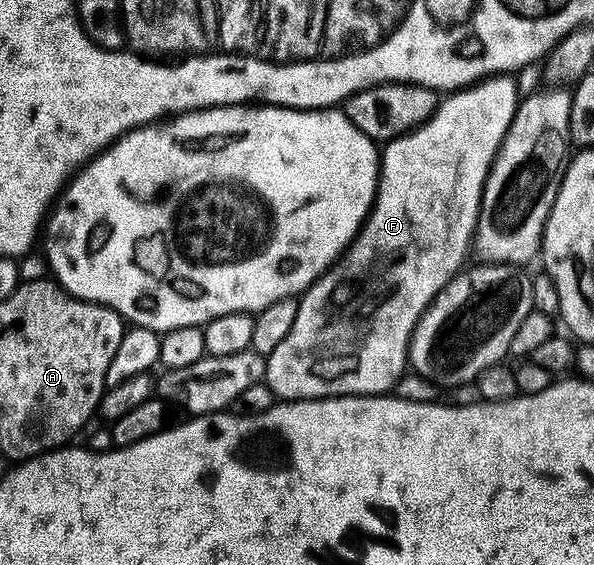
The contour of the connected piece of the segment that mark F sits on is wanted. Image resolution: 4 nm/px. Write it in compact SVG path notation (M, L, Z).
M506 74L483 78L461 90L451 91L447 96L450 97L447 100L445 97L424 123L411 131L403 132L400 136L395 136L392 140L385 141L380 152L378 188L374 192L374 202L370 206L370 213L358 230L358 235L351 240L346 251L305 292L301 293L296 310L296 322L292 322L292 330L288 330L284 342L280 342L280 346L276 346L276 350L272 350L272 354L266 357L264 380L274 391L275 397L289 402L321 400L327 396L376 396L389 393L407 371L410 337L414 335L418 319L434 297L442 291L444 285L458 275L463 267L462 259L465 258L466 251L471 251L474 230L478 227L478 209L482 206L482 188L486 185L486 175L490 173L490 165L494 162L498 147L502 145L502 139L506 137L506 131L514 123L514 111L518 109L520 103L515 81Z

